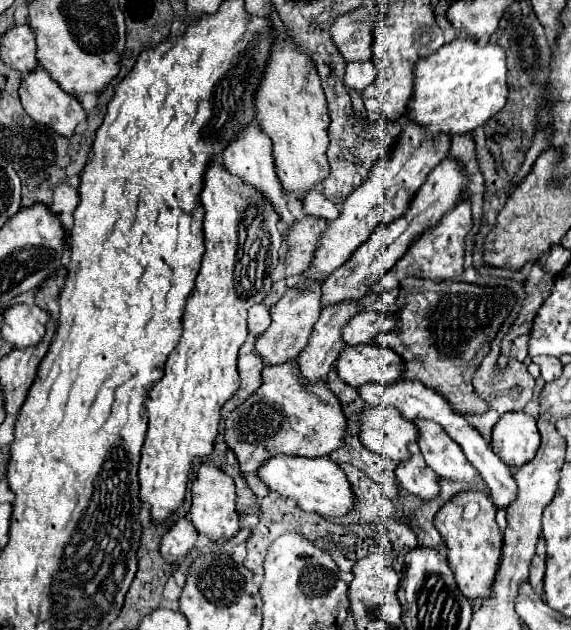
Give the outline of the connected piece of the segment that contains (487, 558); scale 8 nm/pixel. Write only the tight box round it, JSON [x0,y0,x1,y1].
[433,490,501,600]

